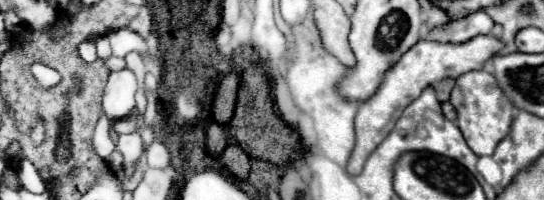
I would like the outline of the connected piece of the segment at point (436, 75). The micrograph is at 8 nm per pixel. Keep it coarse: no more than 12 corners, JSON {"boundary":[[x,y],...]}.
{"boundary":[[419,41],[359,105],[351,175],[421,91],[483,69],[505,43]]}

